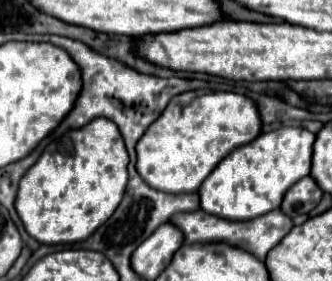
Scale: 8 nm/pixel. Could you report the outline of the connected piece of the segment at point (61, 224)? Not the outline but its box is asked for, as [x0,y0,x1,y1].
[16,117,128,245]

